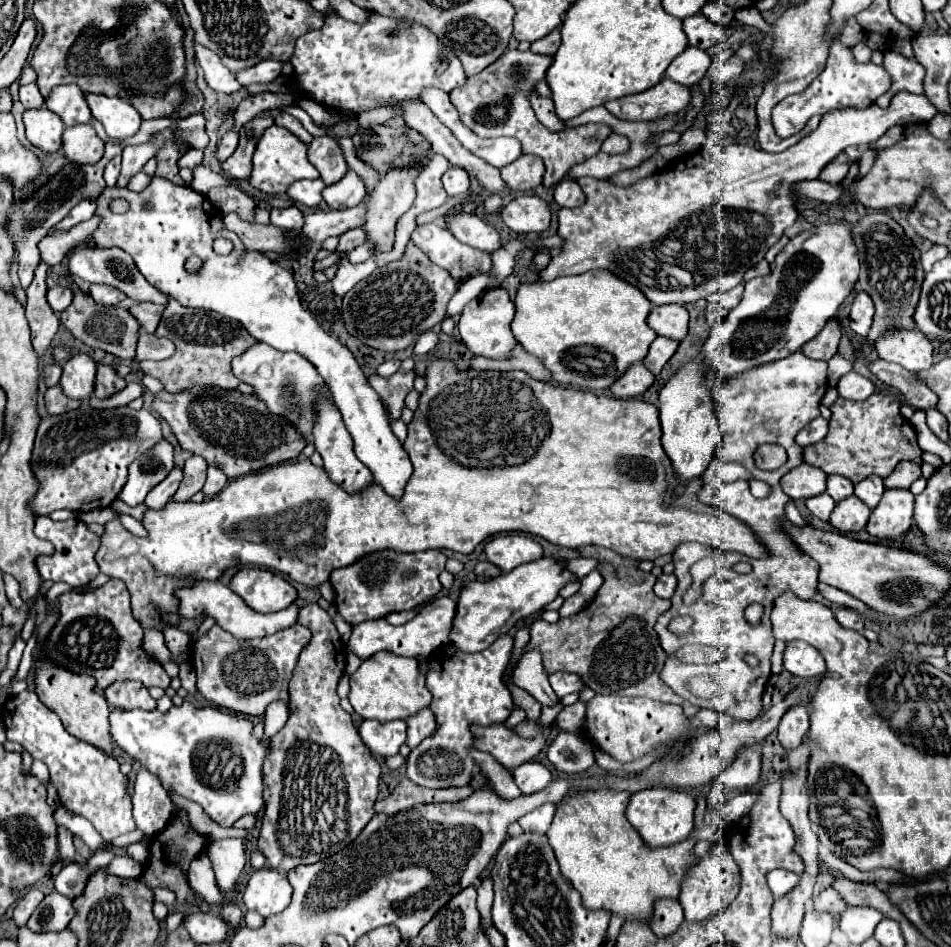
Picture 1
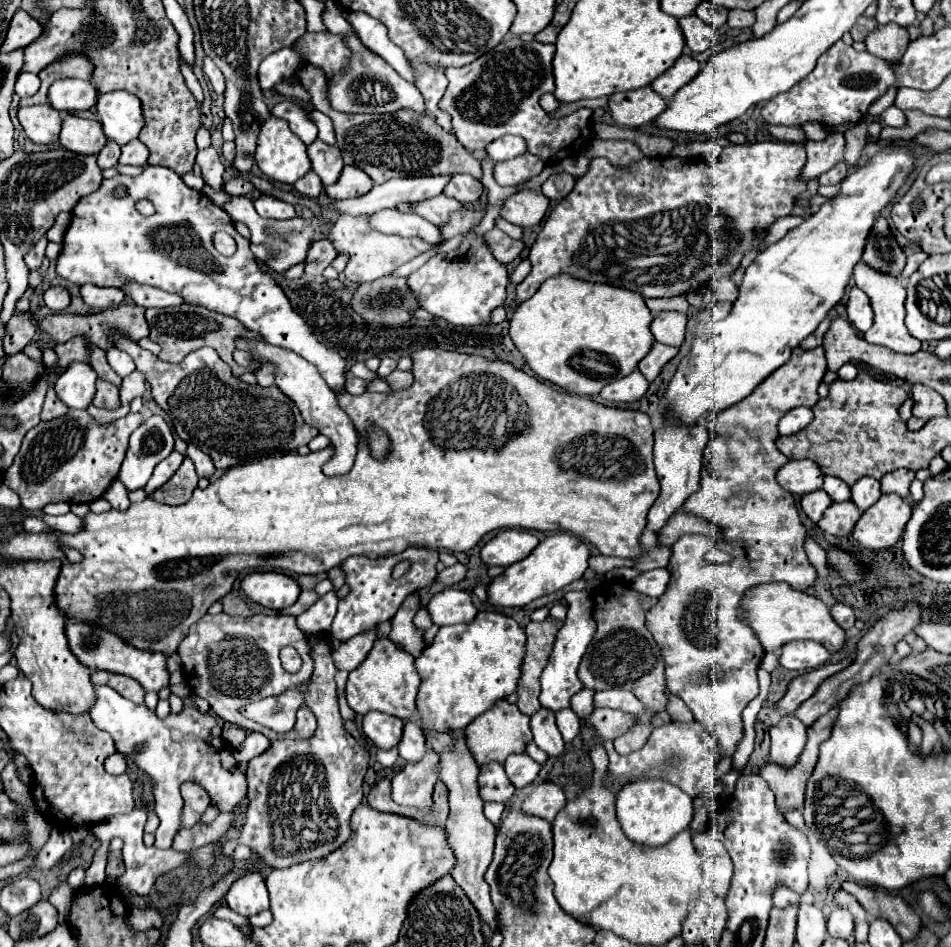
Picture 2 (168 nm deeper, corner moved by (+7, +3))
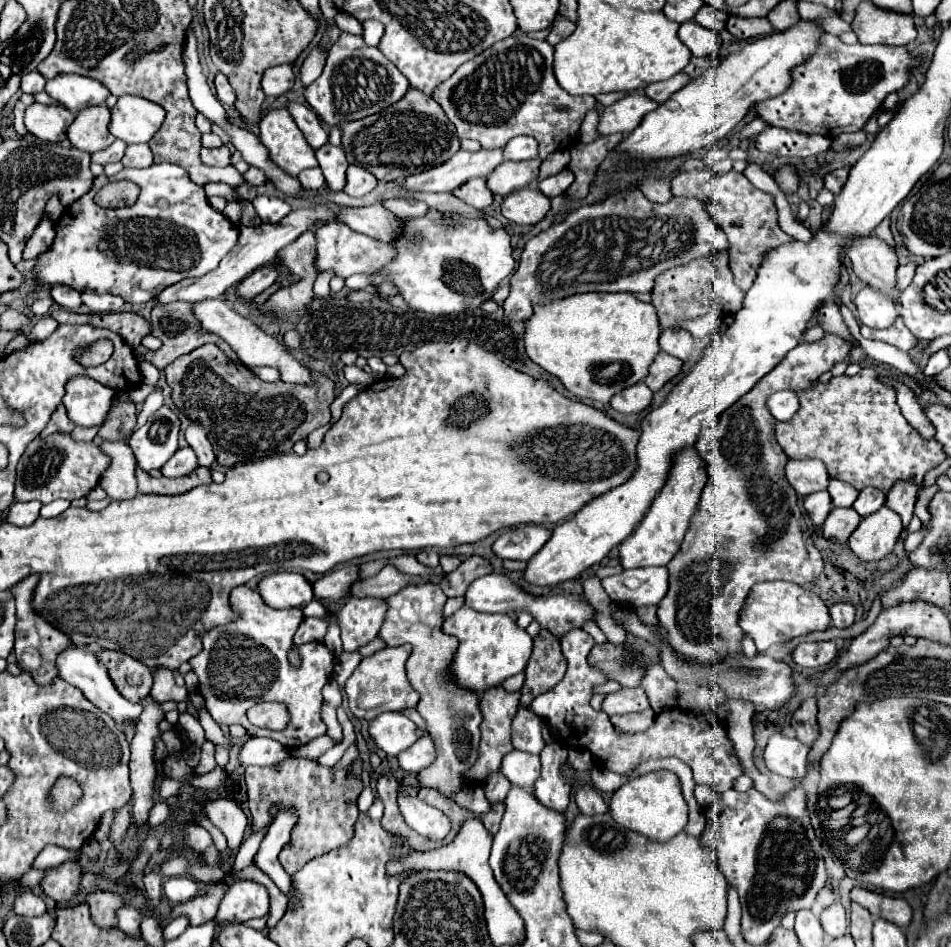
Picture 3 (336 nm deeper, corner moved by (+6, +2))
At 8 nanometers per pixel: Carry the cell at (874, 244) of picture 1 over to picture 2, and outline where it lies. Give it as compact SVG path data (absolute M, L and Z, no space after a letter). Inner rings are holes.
M878 217L876 225L872 227L872 233L868 237L868 245L864 249L864 261L876 269L886 269L890 273L900 275L900 271L906 265L906 255L896 243L888 223L884 217Z

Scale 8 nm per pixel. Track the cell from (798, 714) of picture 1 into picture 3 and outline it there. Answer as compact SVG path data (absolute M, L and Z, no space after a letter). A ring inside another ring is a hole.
M777 732L767 742L765 764L773 774L801 780L807 774L807 752L809 748L803 742Z

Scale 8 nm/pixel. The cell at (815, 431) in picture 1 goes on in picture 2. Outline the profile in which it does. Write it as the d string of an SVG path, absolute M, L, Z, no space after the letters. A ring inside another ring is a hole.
M794 407L794 409L786 411L784 417L780 419L778 431L780 431L780 435L798 433L800 429L804 429L804 425L808 425L808 421L812 421L812 411L808 407Z

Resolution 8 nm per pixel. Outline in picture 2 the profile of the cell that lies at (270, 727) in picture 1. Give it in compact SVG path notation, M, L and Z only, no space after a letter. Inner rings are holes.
M258 732L248 734L242 745L234 747L236 762L247 764L251 759L265 752L268 745L270 745L270 741L264 735Z

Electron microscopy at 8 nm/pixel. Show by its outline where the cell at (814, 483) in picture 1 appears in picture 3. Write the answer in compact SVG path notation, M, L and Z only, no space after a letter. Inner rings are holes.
M789 460L785 466L785 476L801 496L827 490L829 482L829 474L821 460Z

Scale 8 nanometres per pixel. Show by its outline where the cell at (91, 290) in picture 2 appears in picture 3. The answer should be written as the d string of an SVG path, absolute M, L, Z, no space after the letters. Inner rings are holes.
M85 292L85 294L81 294L81 300L95 314L119 312L123 306L123 300L117 296L111 296L111 294L89 294L89 292Z

